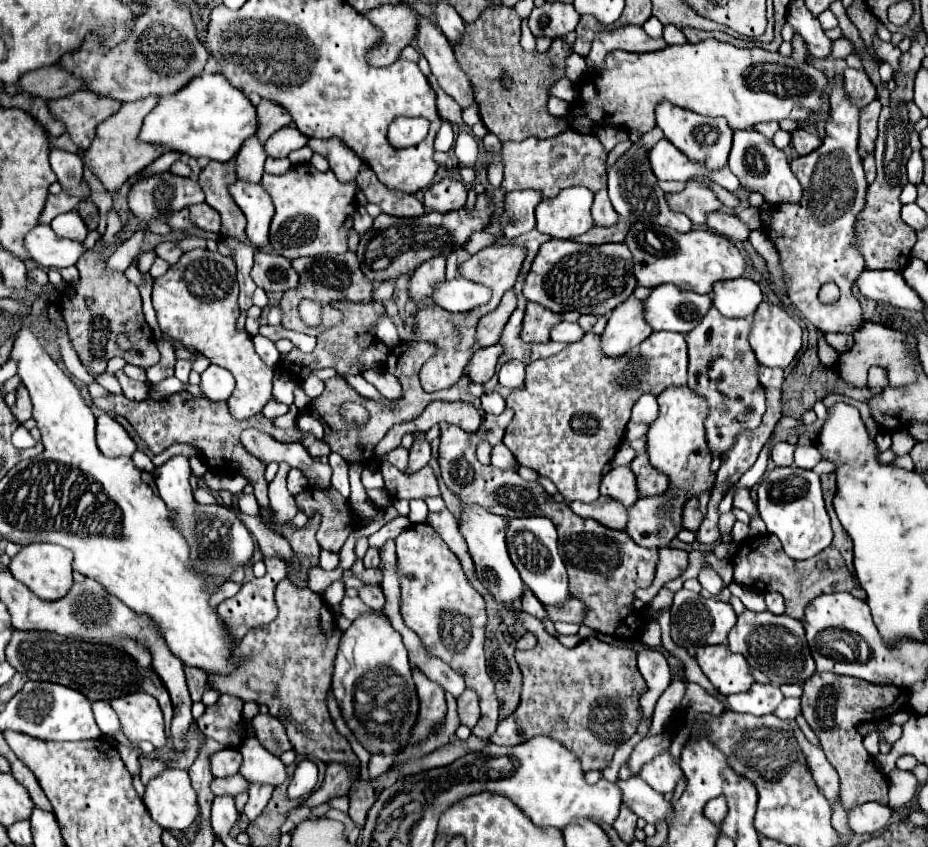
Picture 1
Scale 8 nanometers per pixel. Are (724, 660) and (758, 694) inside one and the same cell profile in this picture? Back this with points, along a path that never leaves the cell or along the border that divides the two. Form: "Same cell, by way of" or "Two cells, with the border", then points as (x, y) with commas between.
Two cells, with the border (726, 696), (731, 696), (732, 694), (739, 694), (740, 692), (746, 693), (750, 689), (750, 686), (755, 682)

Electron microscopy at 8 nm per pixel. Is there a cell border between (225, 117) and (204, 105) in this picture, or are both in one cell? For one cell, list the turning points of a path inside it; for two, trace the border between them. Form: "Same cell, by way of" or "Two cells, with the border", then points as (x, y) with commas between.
Same cell, by way of (213, 117)

